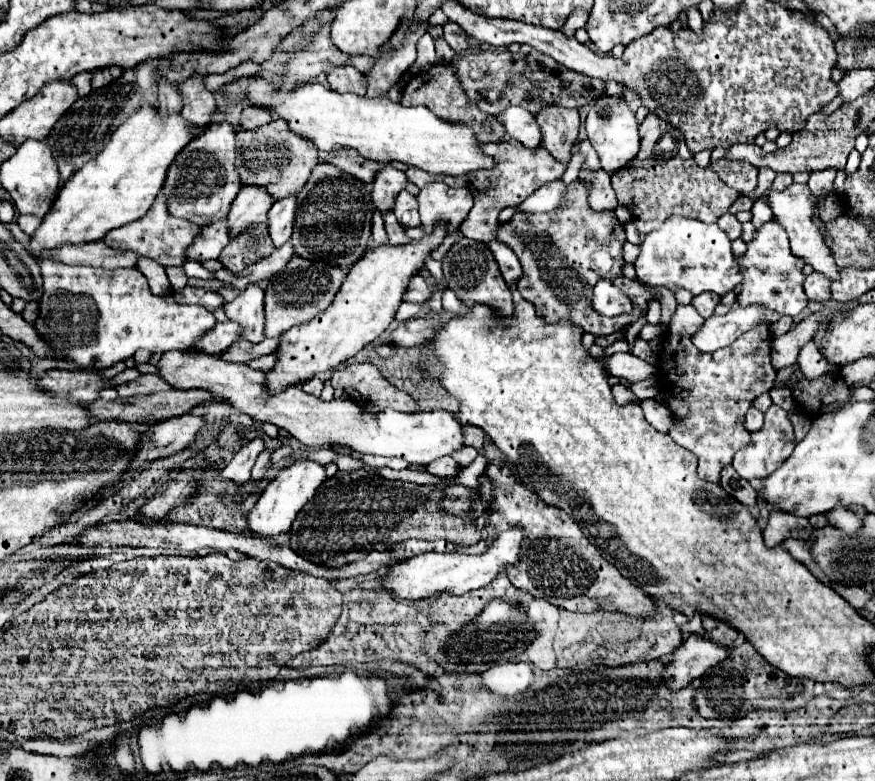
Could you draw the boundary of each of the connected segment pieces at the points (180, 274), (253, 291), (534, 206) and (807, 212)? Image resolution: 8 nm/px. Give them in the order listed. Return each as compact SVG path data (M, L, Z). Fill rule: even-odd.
M170 267L170 269L166 269L166 275L168 275L168 279L170 279L170 285L172 285L172 289L174 291L180 291L182 287L186 287L186 275L184 275L184 269L182 267Z
M250 283L236 295L234 301L224 303L228 319L238 321L246 333L244 339L260 343L264 339L264 289L258 283Z
M562 179L550 181L542 187L538 187L518 209L528 213L550 213L564 205L566 201L566 189L568 185Z
M792 183L788 189L784 191L774 191L774 189L768 189L768 205L774 213L774 219L786 229L788 237L790 237L790 247L792 247L792 253L802 257L806 263L810 263L816 271L824 273L826 277L830 277L832 281L838 279L838 267L834 263L834 257L830 255L828 247L824 245L824 239L818 231L818 227L812 223L812 193L808 189L808 185L796 185Z

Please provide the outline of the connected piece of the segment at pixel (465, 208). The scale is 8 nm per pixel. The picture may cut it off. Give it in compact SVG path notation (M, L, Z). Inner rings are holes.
M426 185L420 189L416 199L424 229L430 229L434 221L444 219L450 223L450 231L454 231L474 205L474 197L466 187L448 185Z

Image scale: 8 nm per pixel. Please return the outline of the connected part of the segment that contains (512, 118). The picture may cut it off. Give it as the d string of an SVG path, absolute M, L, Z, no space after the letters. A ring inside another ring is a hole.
M508 105L506 109L502 109L496 119L504 125L506 133L520 141L522 145L526 145L528 149L536 149L540 143L540 133L538 133L538 125L534 121L534 115L528 113L522 107L516 105Z

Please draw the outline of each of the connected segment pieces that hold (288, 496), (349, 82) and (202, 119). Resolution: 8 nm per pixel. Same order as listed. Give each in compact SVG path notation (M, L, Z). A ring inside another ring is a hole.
M308 459L306 461L296 461L296 463L280 469L278 475L262 491L258 503L254 505L254 509L248 515L248 527L250 527L250 531L260 533L264 537L288 531L290 525L292 525L292 521L294 521L294 517L302 509L302 505L306 505L306 501L310 501L310 497L314 497L318 485L324 479L326 479L326 469L318 461L308 461Z
M352 65L332 67L328 73L328 83L336 93L358 93L364 95L366 89L362 85L362 73L356 71Z
M192 73L188 79L178 83L178 91L182 95L182 115L186 121L194 121L194 125L202 127L210 121L210 115L216 111L216 101L212 93L204 85L206 75Z

